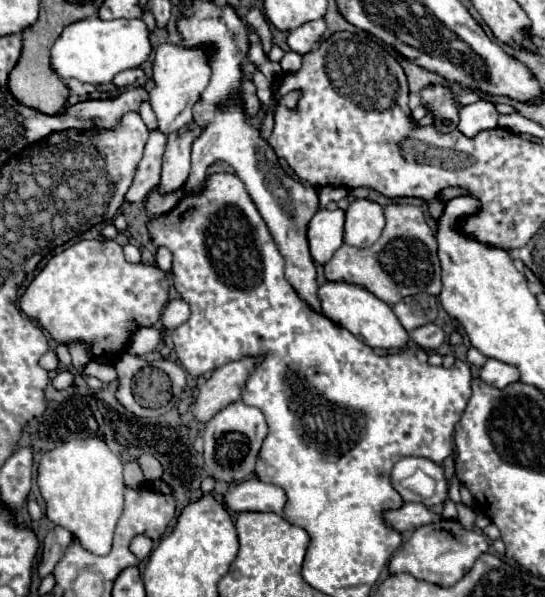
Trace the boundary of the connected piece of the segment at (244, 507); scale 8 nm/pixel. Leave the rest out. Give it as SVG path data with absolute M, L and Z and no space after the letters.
M257 478L233 486L225 494L225 508L229 512L275 512L283 514L287 496L279 486L265 484Z

